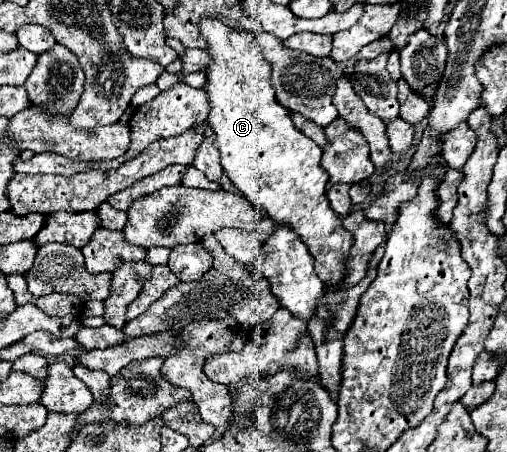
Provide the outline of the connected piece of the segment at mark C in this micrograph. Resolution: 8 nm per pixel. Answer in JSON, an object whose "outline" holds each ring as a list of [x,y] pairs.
{"outline":[[[209,18],[199,22],[201,36],[209,42],[209,54],[213,56],[213,62],[207,70],[207,94],[211,102],[209,112],[209,126],[215,132],[215,146],[221,152],[221,166],[223,172],[229,176],[233,186],[257,208],[263,208],[269,218],[279,226],[289,226],[309,248],[309,252],[315,258],[315,272],[325,282],[327,288],[337,288],[345,278],[345,264],[347,254],[353,246],[351,232],[347,232],[341,224],[341,218],[331,210],[329,198],[327,198],[327,172],[321,168],[321,154],[323,150],[305,134],[301,134],[289,116],[289,110],[285,110],[273,94],[273,88],[269,84],[271,66],[265,62],[257,42],[251,34],[241,34],[231,28],[227,28],[221,20]]]}

